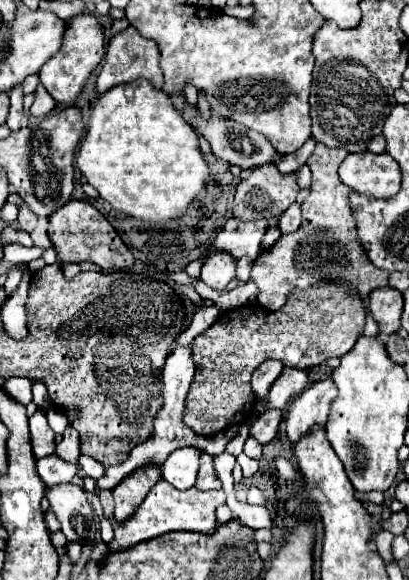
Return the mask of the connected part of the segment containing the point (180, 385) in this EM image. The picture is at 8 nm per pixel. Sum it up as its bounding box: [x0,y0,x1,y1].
[97,346,209,490]

